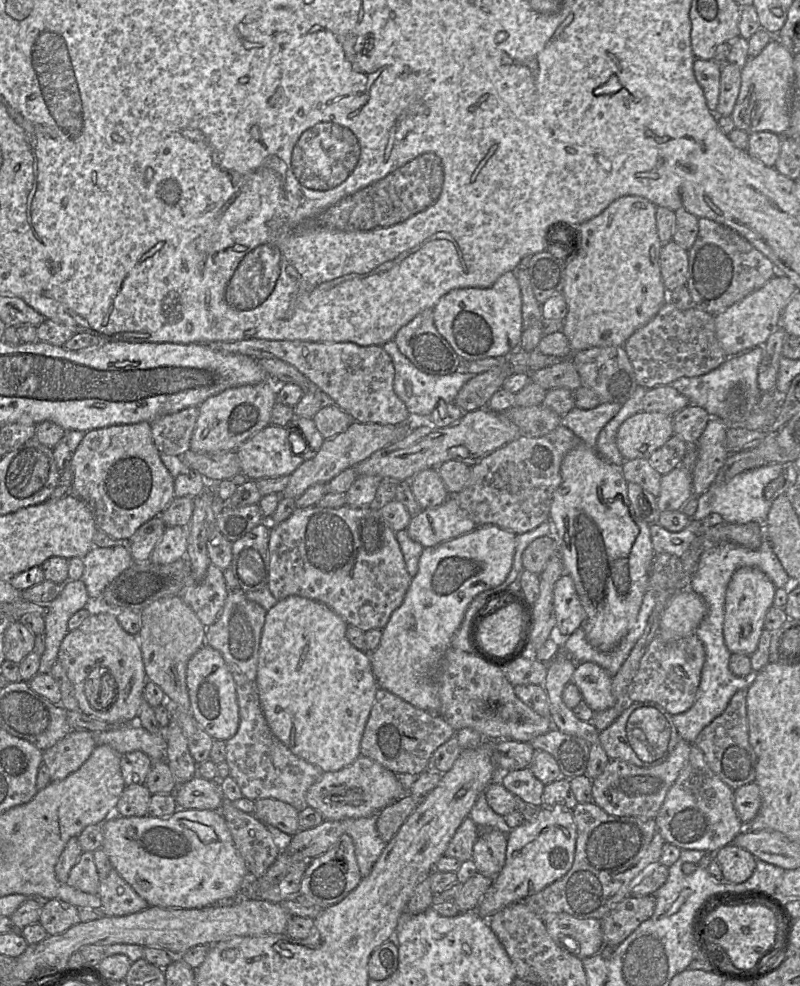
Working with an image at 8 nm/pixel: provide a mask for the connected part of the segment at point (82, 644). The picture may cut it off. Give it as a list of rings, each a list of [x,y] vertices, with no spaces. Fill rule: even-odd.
[[[92,609],[92,614],[81,625],[65,635],[59,647],[57,661],[63,666],[73,685],[74,695],[81,712],[108,724],[135,724],[148,680],[138,636],[129,634],[121,627],[116,612]],[[99,667],[107,668],[116,682],[116,701],[108,711],[94,709],[84,692],[86,678],[91,671]]]

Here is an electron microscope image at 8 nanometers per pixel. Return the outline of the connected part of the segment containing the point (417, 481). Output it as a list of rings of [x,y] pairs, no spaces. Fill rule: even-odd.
[[[436,468],[417,473],[410,480],[410,484],[412,492],[423,510],[443,504],[450,495]]]

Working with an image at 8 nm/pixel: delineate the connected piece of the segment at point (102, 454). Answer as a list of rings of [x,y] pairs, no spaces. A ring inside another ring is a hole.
[[[148,422],[114,425],[90,430],[72,453],[73,480],[71,494],[91,510],[98,530],[116,540],[129,540],[137,529],[165,510],[174,499],[174,478],[160,459]]]

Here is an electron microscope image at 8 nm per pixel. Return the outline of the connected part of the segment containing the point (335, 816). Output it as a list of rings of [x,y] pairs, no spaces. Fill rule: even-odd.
[[[359,756],[350,765],[333,772],[324,772],[306,793],[308,806],[321,813],[324,820],[342,821],[378,814],[382,809],[407,793],[396,774],[365,756]]]

